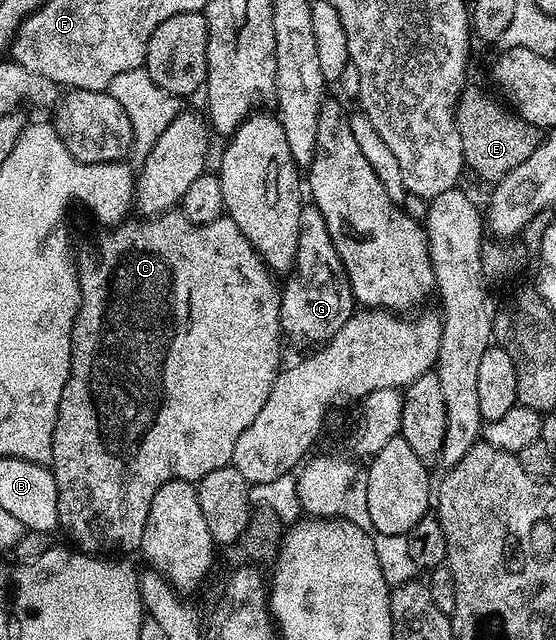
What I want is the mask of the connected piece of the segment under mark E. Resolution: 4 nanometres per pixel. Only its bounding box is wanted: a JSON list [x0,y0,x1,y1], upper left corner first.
[454,88,540,184]

